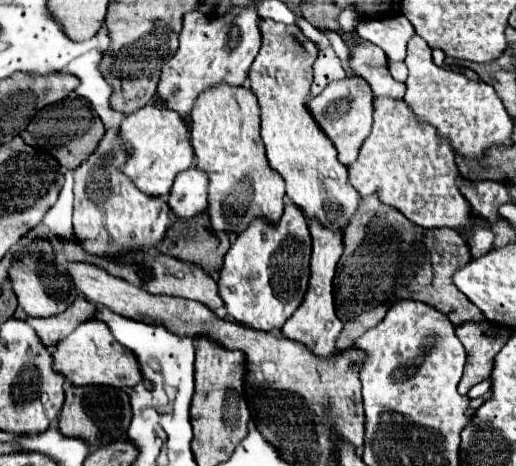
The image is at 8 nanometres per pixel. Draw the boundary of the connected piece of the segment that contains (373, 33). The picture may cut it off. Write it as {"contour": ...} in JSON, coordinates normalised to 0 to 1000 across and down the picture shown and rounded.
{"contour":[[[785,34],[734,43],[734,47],[696,47],[692,73],[734,103],[746,107],[754,129],[783,129],[787,122],[789,90],[804,73],[804,60]]]}

